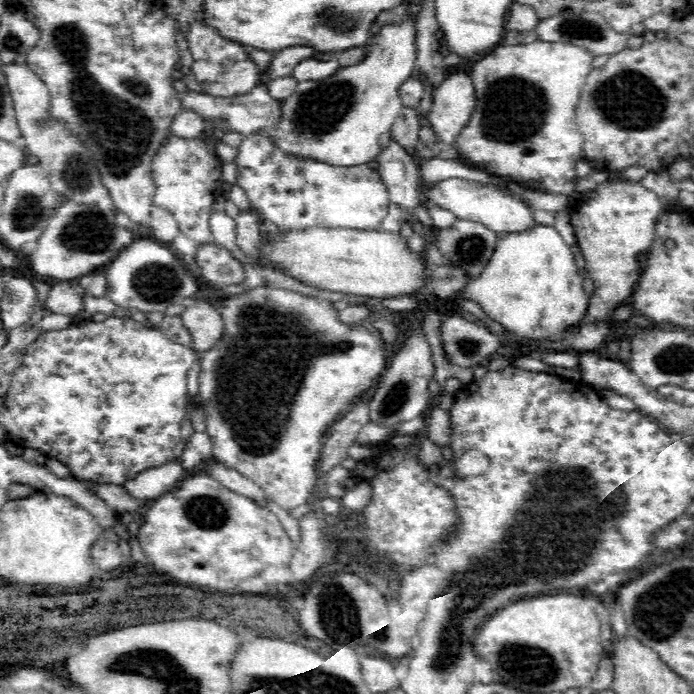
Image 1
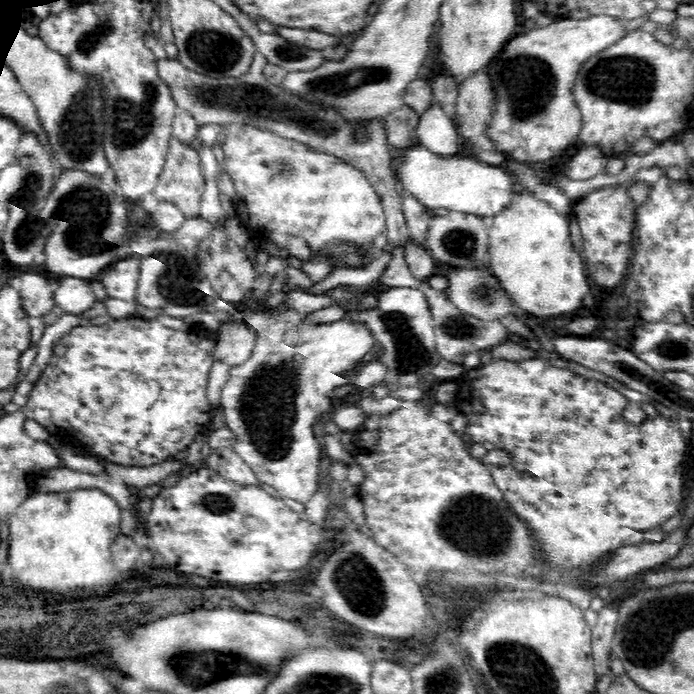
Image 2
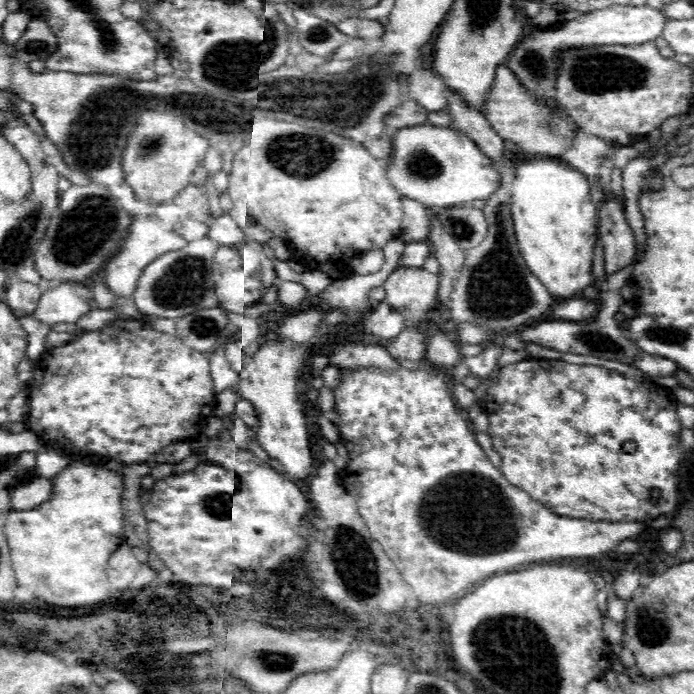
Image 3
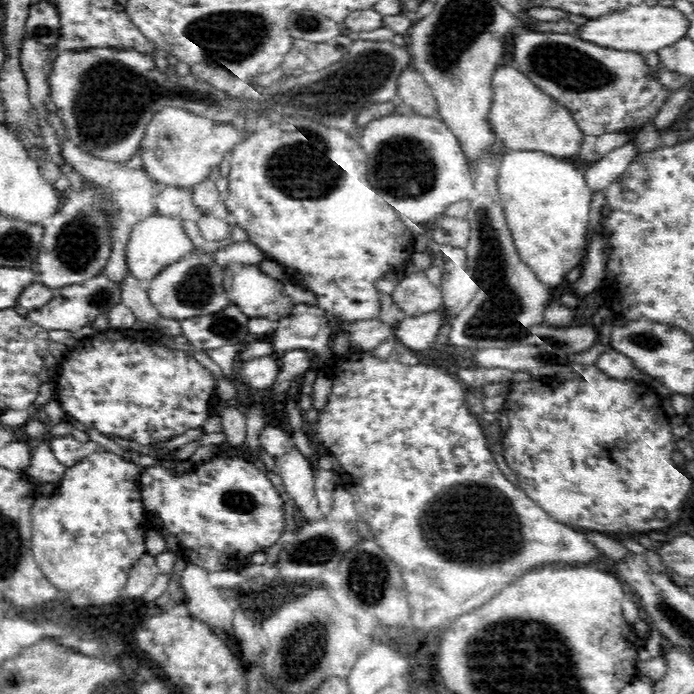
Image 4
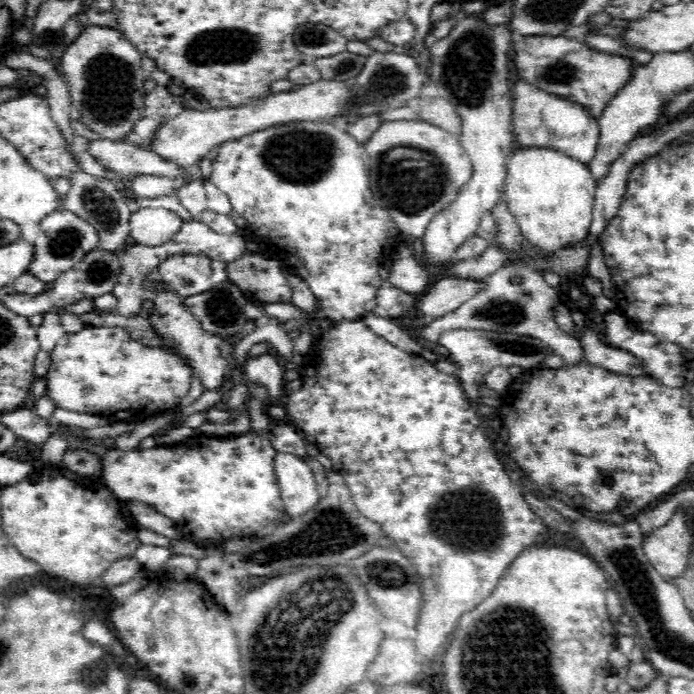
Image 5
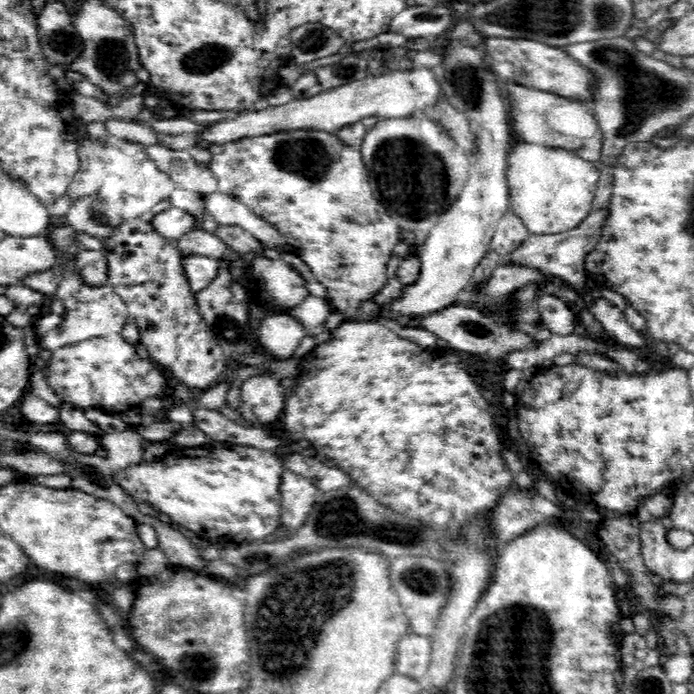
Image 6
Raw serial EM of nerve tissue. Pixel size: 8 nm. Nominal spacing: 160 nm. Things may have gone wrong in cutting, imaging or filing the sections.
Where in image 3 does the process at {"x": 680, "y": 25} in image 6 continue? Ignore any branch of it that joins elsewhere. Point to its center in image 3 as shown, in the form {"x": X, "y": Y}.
{"x": 537, "y": 64}

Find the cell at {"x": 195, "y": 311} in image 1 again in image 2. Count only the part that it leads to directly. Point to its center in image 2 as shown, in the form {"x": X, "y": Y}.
{"x": 234, "y": 344}

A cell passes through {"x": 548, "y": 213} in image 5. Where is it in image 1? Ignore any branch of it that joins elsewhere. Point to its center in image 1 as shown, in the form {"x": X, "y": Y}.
{"x": 532, "y": 286}

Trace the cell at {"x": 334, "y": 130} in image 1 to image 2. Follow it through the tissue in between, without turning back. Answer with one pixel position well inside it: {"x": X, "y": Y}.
{"x": 365, "y": 88}

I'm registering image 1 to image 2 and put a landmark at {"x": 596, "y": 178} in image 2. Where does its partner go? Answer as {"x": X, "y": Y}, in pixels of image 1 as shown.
{"x": 596, "y": 188}

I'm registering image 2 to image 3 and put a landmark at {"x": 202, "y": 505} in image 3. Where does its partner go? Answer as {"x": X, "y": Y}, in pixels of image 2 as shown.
{"x": 203, "y": 498}

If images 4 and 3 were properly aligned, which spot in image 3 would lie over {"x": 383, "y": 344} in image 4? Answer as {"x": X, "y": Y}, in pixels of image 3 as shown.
{"x": 374, "y": 323}

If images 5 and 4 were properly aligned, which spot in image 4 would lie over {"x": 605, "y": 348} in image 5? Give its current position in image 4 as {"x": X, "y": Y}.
{"x": 591, "y": 342}

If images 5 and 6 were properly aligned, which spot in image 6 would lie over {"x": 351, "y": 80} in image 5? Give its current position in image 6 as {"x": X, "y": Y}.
{"x": 351, "y": 84}

